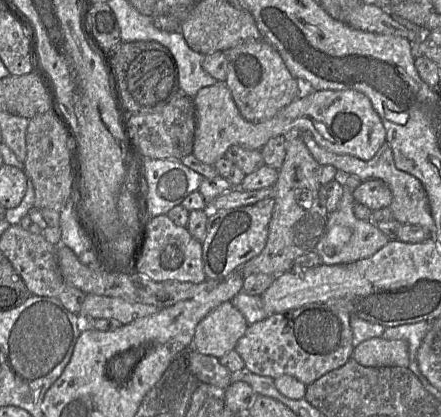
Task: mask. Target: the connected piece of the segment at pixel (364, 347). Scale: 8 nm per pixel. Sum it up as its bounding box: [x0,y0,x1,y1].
[353,337,410,367]

